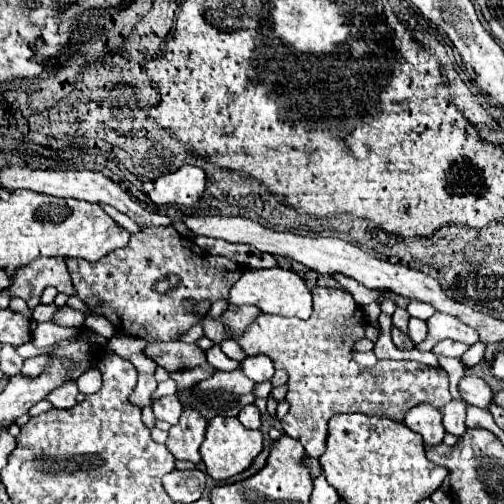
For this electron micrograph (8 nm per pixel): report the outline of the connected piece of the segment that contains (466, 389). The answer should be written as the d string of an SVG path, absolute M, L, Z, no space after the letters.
M464 375L458 383L458 391L466 403L470 403L474 407L482 407L482 409L486 409L494 397L494 393L486 385L486 381L480 377L474 377L474 375Z

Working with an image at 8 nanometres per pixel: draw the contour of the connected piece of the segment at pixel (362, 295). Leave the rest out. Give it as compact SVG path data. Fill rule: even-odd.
M334 277L346 291L350 291L352 293L352 297L354 297L354 301L362 307L362 305L366 305L366 303L370 303L370 301L378 301L378 303L382 303L384 299L394 299L396 303L398 303L398 307L404 307L406 309L406 305L408 305L408 299L404 299L404 297L398 297L396 293L388 293L388 291L374 291L374 289L364 289L364 285L356 285L356 281L352 281L352 279L348 279L348 277Z

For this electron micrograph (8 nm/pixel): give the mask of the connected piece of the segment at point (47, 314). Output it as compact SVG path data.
M50 303L50 305L38 305L36 309L34 309L34 313L32 313L32 317L34 317L34 321L38 321L38 323L42 323L42 321L52 321L52 317L54 317L54 313L58 311L58 307L54 305L54 303Z

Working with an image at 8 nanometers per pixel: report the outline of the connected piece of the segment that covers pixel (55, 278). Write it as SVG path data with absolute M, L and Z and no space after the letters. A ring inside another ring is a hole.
M40 257L24 265L24 269L18 269L12 277L16 277L16 281L10 291L16 297L24 299L30 309L34 309L40 303L40 295L48 285L56 287L66 295L76 295L64 259Z

